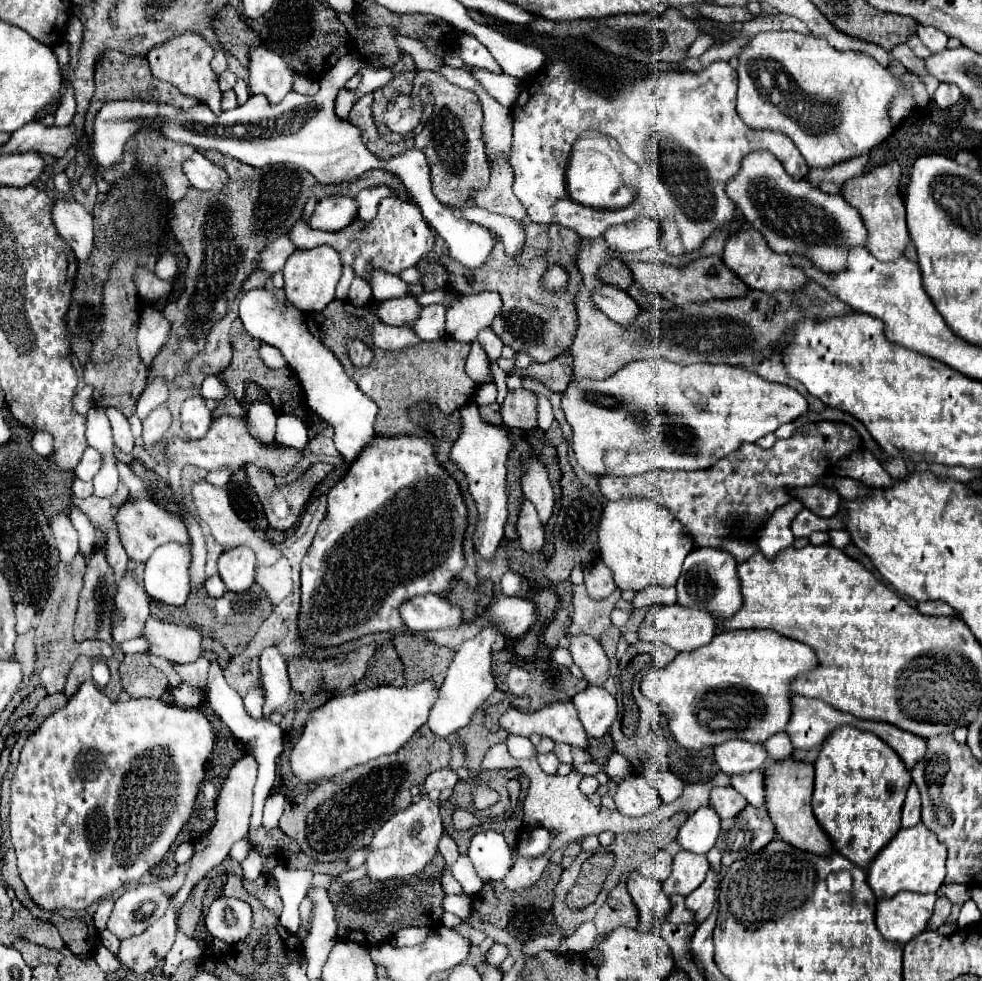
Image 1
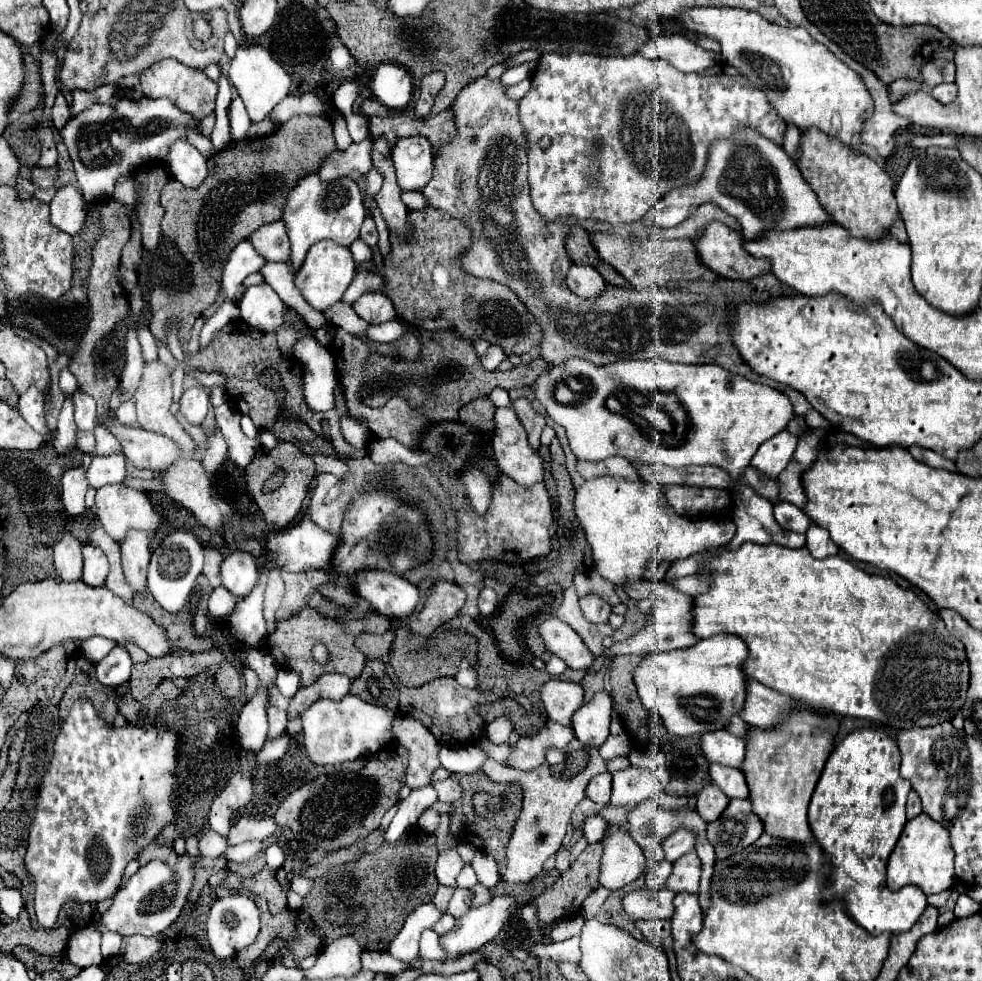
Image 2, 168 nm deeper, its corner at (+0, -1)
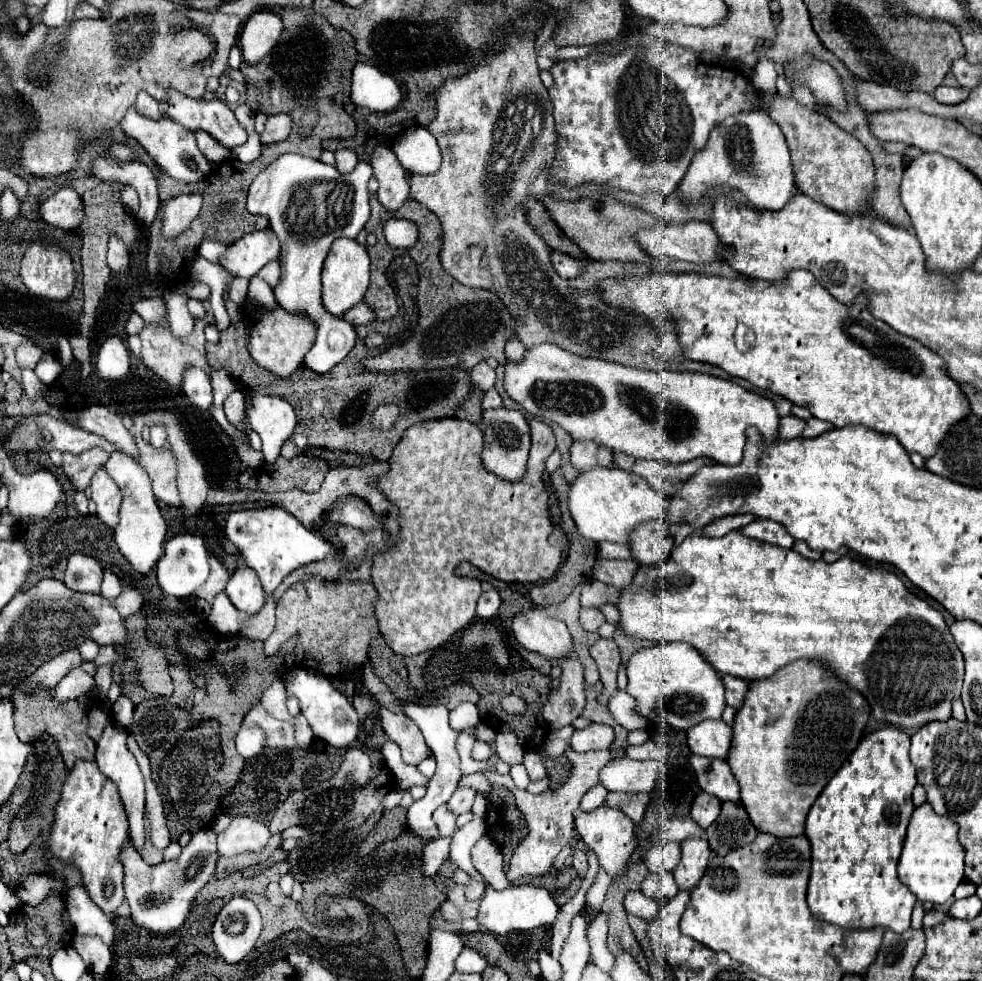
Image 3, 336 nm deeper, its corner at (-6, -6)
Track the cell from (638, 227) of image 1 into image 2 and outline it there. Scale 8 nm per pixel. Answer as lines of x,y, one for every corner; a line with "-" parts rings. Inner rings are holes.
749,129
735,131
731,139
717,139
711,143
699,183
667,191
667,195
647,213
647,219
649,223
657,223
661,227
675,227
687,219
693,207
703,203
715,203
733,215
741,223
745,239
757,239
761,233
773,229
787,231
797,227
815,227
831,219
785,149

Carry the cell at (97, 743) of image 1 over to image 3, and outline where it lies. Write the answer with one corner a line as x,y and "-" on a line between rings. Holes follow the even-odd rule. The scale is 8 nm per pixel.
77,760
75,766
67,772
61,798
55,806
49,850
59,862
79,868
83,888
87,890
87,894
91,894
91,900
107,914
115,914
115,910
125,900
125,866
121,860
121,852
127,840
129,814
125,812
125,804
119,796
117,786
101,774
95,760

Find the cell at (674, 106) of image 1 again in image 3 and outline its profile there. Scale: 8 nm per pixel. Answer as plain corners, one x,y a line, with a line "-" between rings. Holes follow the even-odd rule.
657,40
649,48
627,50
617,56
595,54
581,60
557,62
551,68
553,86
549,88
557,130
557,152
549,180
559,182
565,188
599,184
639,196
649,192
669,196
689,170
693,156
705,148
711,130
727,116
753,110
757,92
753,90
751,80
745,74
733,72
739,70
703,62
695,52
683,50
665,40

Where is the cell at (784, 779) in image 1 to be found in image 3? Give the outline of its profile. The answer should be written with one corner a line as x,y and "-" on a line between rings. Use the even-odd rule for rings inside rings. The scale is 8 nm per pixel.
789,664
789,668
785,668
785,672
777,672
777,676
773,676
773,680
761,680
761,684
749,684
749,696
745,696
745,704
741,710
737,710
735,716
735,724
733,724
733,752
729,752
729,766
733,776
737,778
739,786
741,786
741,804
745,806
753,826
759,832
767,832
773,836
801,836
805,834
805,820
807,814
815,802
815,798
821,794
821,790
825,788
825,784
831,780
833,772
837,772
843,762
847,760
847,756
857,748
861,736
863,736
863,728
867,724
869,718
869,704
867,700
859,694
853,692
851,688
845,688
845,684
841,684
839,680
833,680
833,676
825,676
825,672
821,672
821,668
817,668
817,664

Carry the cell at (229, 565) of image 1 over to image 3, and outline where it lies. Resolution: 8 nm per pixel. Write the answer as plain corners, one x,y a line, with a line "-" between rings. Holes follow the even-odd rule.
239,566
233,572
233,576
227,582
225,594
235,604
237,610
241,610
249,616
257,614
265,604
265,592
261,588
261,582
255,576
253,568
249,568
249,566

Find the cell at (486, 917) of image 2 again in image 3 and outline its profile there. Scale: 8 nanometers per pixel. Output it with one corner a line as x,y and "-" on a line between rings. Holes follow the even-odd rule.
485,882
485,896
479,904
477,912
477,922
479,930
493,934
493,936
507,936
513,930
533,930
537,926
547,926
553,928
557,920
557,904
553,902
551,894
545,888
537,886
507,886
505,890
493,890

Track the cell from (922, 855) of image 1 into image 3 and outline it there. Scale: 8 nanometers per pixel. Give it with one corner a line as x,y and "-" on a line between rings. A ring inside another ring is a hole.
927,802
915,808
907,828
907,838
899,858
897,872
899,880
905,886
909,886
921,902
947,902
953,896
959,882
963,882
963,852
957,840
957,824
945,816
937,816

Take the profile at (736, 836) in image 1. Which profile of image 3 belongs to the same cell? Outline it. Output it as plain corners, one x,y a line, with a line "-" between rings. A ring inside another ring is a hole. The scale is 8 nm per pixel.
723,802
721,816
707,830
709,846
719,856
743,848
745,844
753,842
757,834
759,832
751,824
745,808
735,802

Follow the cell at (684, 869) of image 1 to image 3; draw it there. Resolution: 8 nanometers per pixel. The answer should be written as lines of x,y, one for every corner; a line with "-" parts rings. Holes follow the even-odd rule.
689,838
689,840
681,842
681,862
673,870
679,890
691,892
697,888
697,884
703,878
703,872
707,868
709,856
711,856
711,850
709,850
707,840

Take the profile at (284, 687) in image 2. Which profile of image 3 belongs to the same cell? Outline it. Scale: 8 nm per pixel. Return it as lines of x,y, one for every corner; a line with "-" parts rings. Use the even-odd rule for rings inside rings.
299,668
293,678
285,684
287,696
295,696
301,704
301,712
307,718
313,734
319,740
325,740
327,744
335,748
349,748
357,736
359,736
359,716
353,708
353,704
333,688
333,684
321,676
321,672
309,668

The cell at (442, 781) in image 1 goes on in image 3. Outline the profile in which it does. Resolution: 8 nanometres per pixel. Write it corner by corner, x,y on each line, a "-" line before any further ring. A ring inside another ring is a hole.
459,788
451,796
451,800
447,802
447,806
457,816
457,814
463,814
463,812
471,812
473,800
475,800
475,790
473,788

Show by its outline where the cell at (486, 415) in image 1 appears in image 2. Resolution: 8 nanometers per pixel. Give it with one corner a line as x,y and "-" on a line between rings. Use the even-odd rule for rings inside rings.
487,397
467,403
467,407
459,409
459,421
477,431
493,431
493,403

